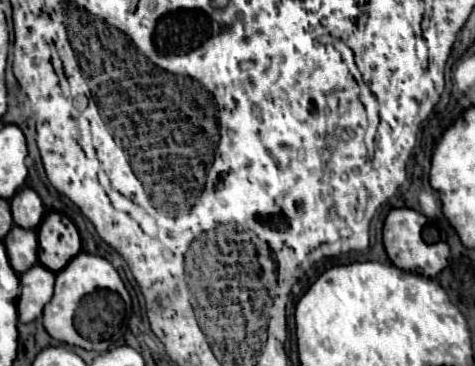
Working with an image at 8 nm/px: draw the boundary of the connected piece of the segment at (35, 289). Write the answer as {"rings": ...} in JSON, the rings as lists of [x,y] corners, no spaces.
{"rings":[[[36,263],[32,269],[20,275],[20,295],[18,295],[18,319],[22,323],[30,323],[42,317],[44,305],[52,299],[54,289],[54,273],[44,269],[44,265]]]}

